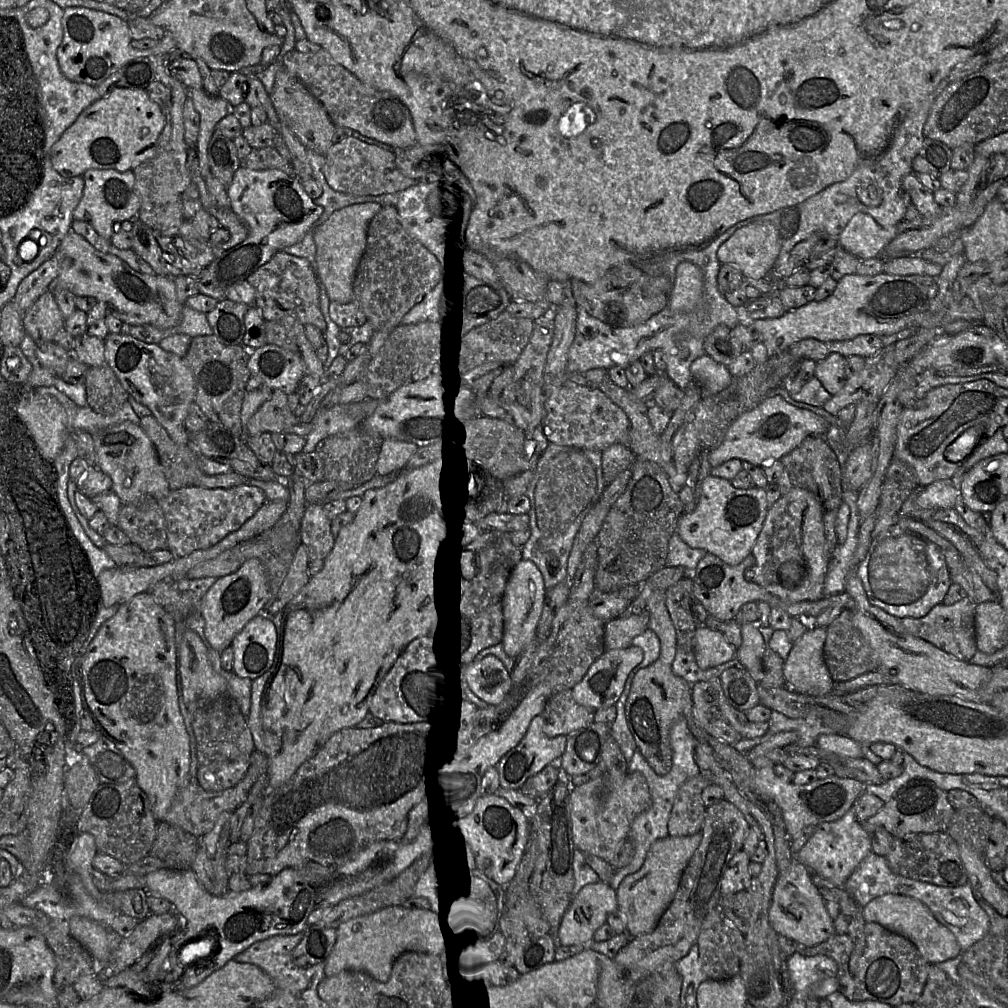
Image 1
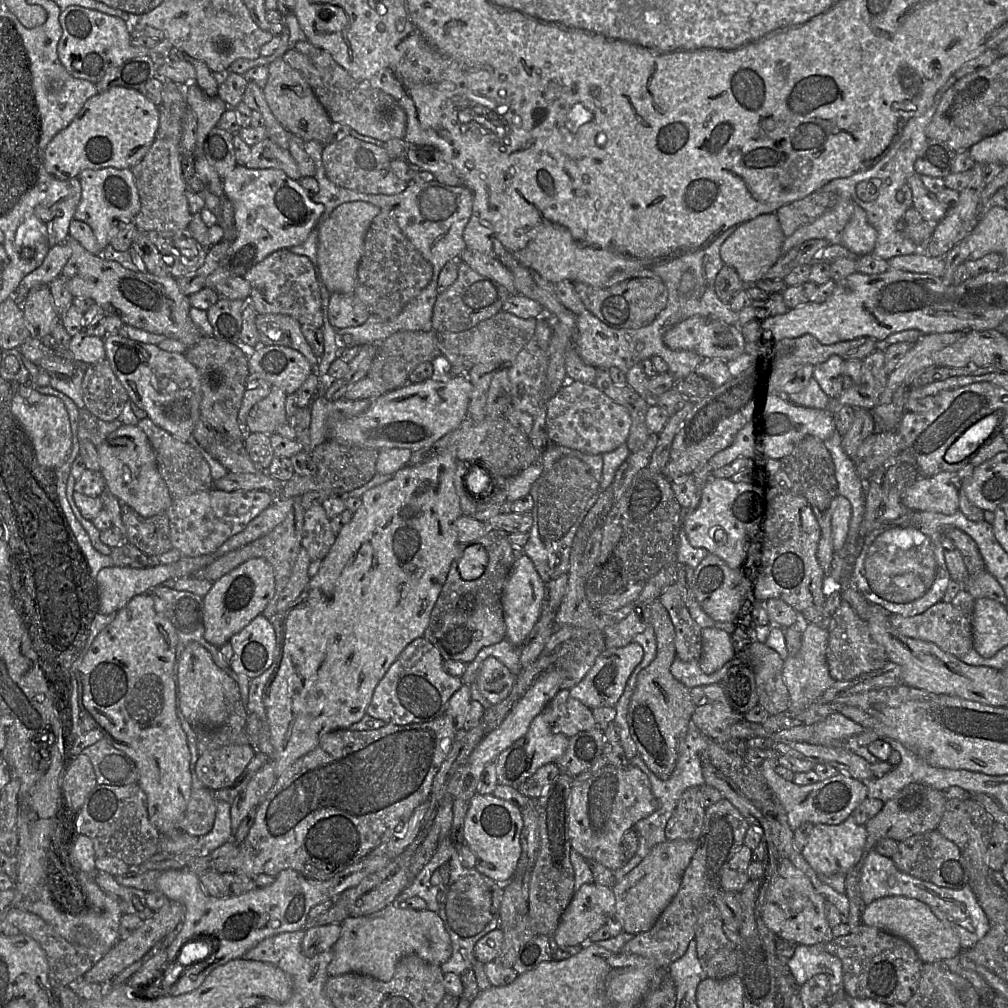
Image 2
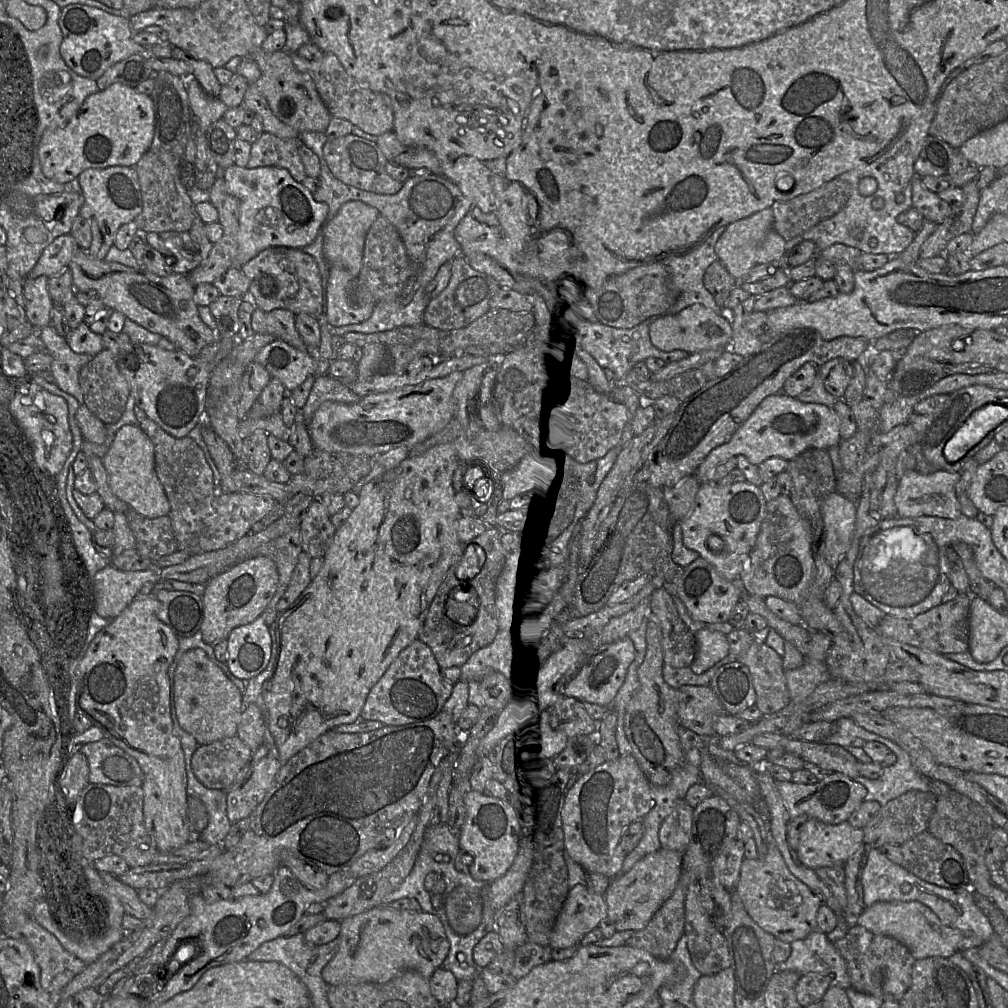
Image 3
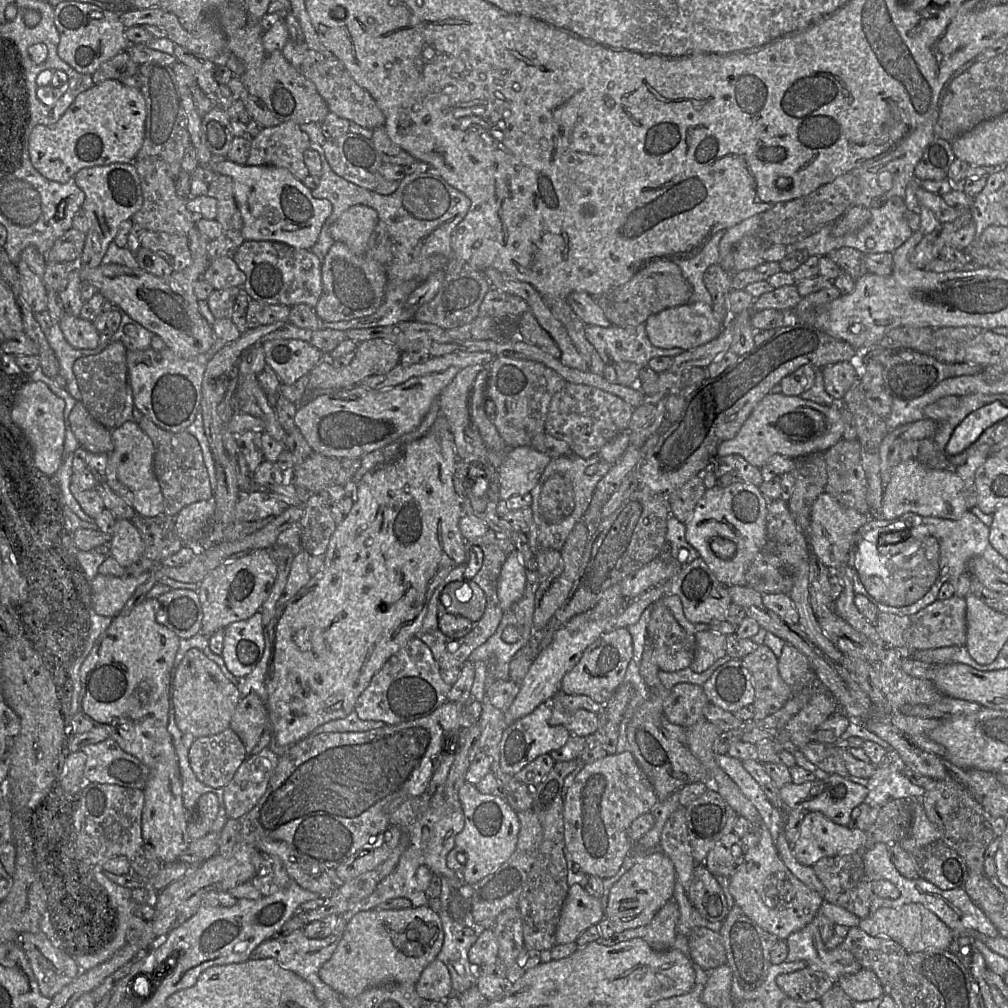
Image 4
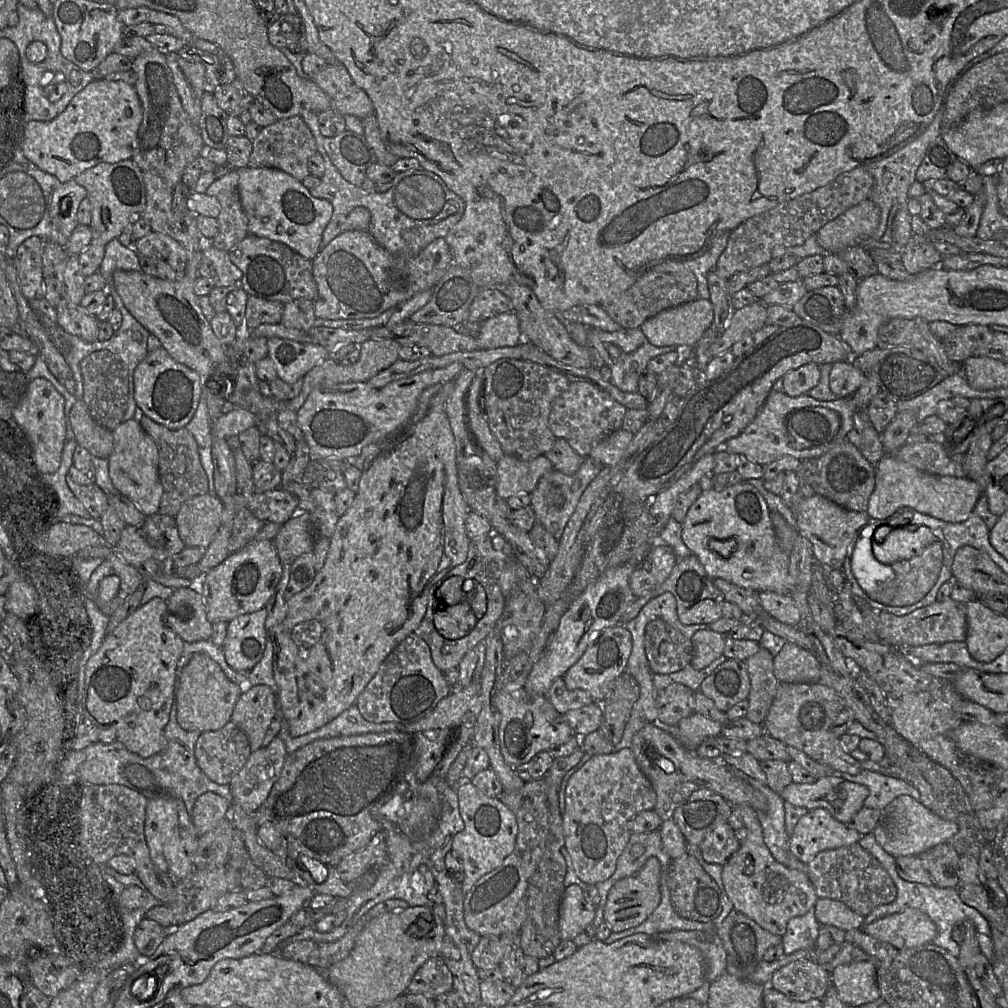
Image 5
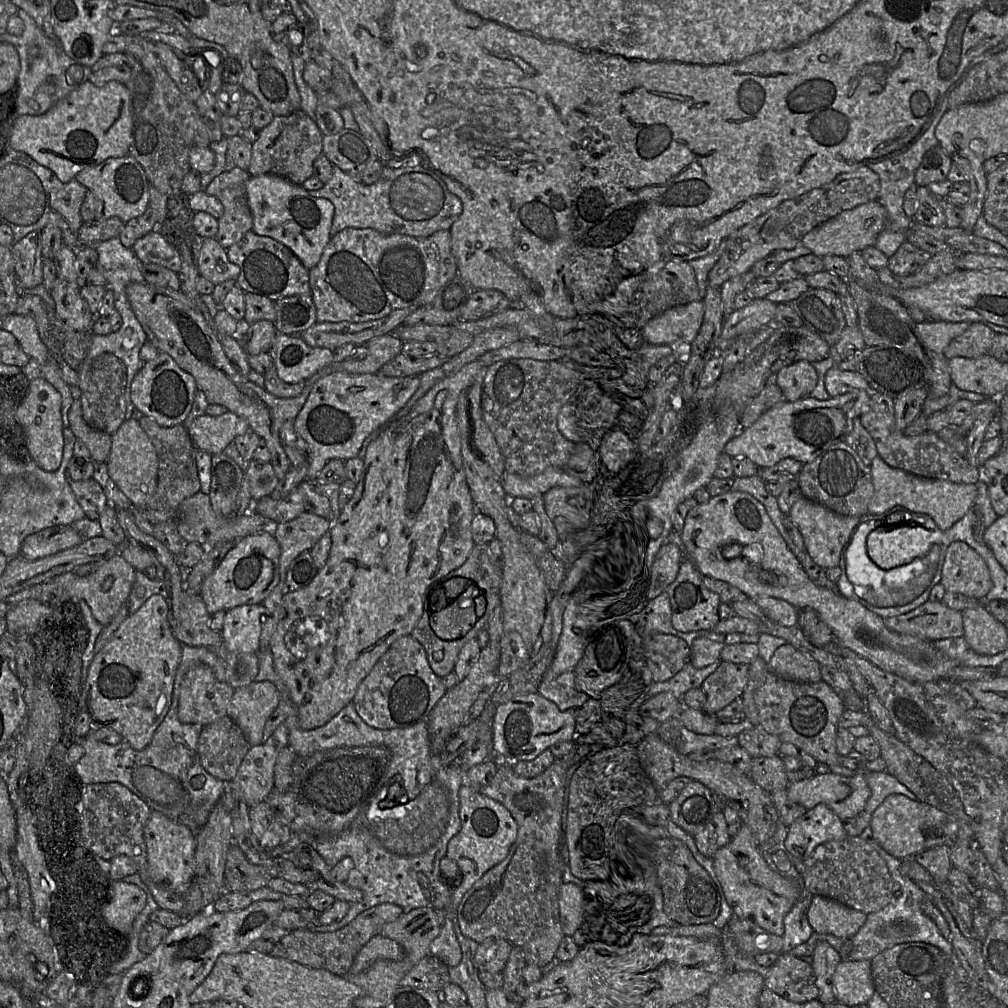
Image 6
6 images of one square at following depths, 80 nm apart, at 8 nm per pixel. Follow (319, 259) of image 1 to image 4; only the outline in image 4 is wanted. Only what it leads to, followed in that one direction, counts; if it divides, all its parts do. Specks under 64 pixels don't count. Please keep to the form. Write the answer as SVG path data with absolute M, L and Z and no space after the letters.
M365 205L349 207L330 227L335 242L342 242L355 255L365 255L369 238L379 221L377 212Z

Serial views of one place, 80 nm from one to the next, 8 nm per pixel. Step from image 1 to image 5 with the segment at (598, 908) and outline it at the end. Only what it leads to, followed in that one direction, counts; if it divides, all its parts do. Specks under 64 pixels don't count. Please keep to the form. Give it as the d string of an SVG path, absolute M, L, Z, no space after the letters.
M576 884L565 888L559 908L559 930L561 940L573 940L588 925L592 924L596 907L584 898L584 892Z

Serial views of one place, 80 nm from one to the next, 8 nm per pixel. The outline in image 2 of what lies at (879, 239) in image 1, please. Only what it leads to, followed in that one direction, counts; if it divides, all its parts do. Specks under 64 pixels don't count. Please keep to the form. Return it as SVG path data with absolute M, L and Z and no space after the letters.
M855 206L854 214L842 232L842 245L857 257L872 254L877 240L876 229L869 224L866 212Z

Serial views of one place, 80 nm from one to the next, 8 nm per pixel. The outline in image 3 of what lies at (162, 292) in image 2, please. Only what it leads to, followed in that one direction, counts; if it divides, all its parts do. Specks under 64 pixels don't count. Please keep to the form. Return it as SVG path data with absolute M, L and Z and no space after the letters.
M81 248L72 257L68 268L72 274L75 290L94 291L106 308L118 311L145 329L160 334L190 357L196 357L204 347L217 339L216 332L208 327L199 316L199 306L194 301L195 286L190 282L188 274L171 273L161 277L143 267L131 268L118 262L95 259Z

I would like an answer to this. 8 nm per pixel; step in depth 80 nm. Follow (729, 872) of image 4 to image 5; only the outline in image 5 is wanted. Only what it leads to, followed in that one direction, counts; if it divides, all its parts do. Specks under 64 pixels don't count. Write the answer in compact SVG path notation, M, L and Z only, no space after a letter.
M728 822L719 825L699 845L703 859L708 863L723 866L739 849L740 842Z

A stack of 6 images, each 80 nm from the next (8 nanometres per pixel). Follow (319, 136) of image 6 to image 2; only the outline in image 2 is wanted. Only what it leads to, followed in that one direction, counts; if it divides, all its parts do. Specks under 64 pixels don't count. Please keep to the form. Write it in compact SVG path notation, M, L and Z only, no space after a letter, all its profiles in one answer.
M268 138L251 146L245 167L250 169L279 169L293 180L299 181L302 178L297 163L289 150L279 147Z

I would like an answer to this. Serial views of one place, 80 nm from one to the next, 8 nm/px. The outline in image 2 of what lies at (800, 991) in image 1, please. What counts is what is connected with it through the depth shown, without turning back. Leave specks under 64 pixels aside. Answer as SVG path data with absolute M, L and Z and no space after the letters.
M825 943L797 944L794 954L787 960L787 966L798 987L814 975L826 974L830 982L829 997L843 989L842 962L825 950Z

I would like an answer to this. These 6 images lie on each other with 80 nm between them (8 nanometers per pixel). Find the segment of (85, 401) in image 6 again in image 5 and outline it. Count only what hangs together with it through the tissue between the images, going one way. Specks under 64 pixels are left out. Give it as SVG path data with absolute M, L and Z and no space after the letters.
M96 351L80 363L83 378L82 400L92 419L104 428L113 431L123 422L128 401L128 366L116 353Z

